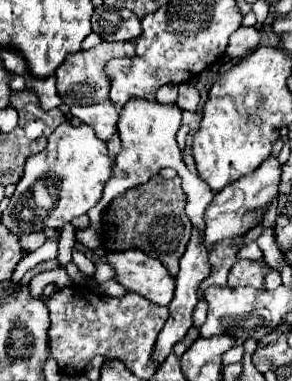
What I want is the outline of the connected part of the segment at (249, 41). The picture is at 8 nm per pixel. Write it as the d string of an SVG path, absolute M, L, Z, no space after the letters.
M241 26L228 40L224 62L240 60L248 50L254 50L260 42L259 32L258 28Z

